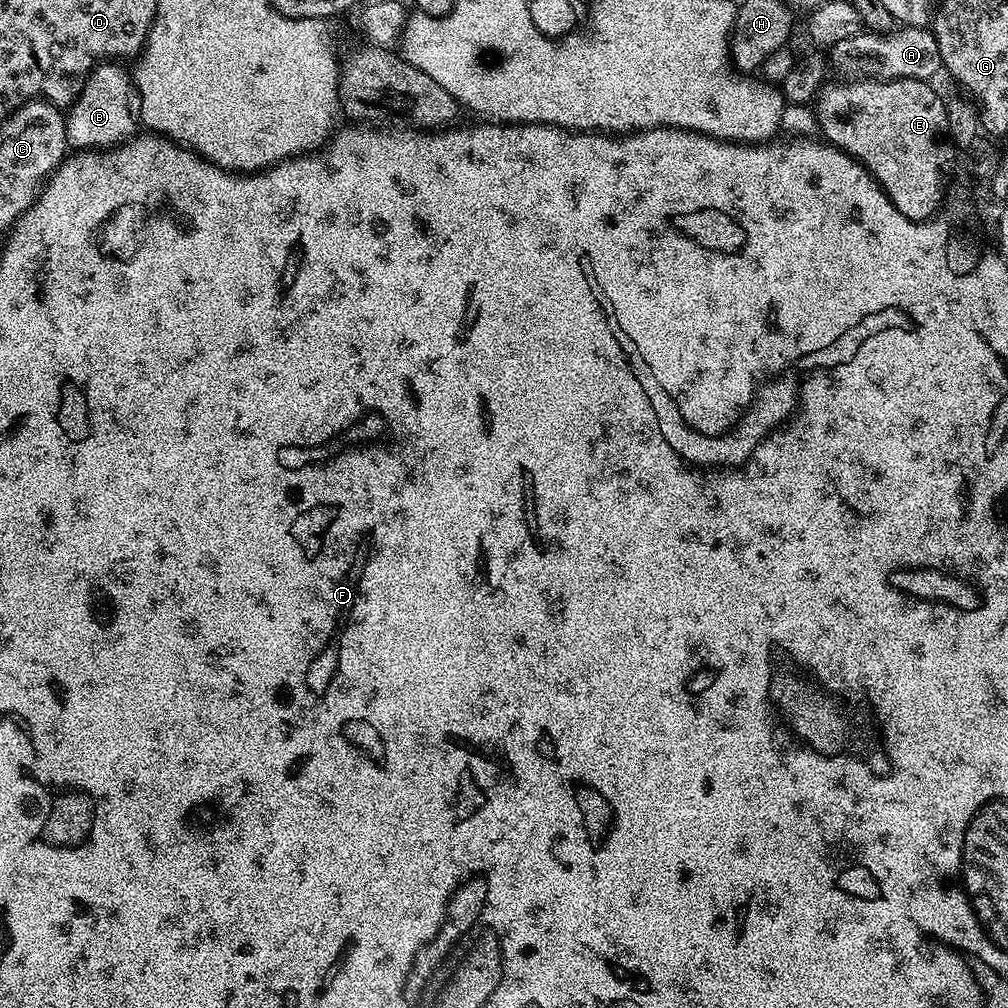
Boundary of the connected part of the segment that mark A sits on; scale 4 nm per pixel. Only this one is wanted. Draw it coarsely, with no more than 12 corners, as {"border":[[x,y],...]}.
{"border":[[927,27],[862,30],[830,49],[840,78],[931,81]]}

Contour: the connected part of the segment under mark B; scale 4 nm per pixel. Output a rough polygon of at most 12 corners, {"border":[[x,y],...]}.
{"border":[[101,62],[67,109],[68,147],[137,135],[140,95],[123,63]]}

